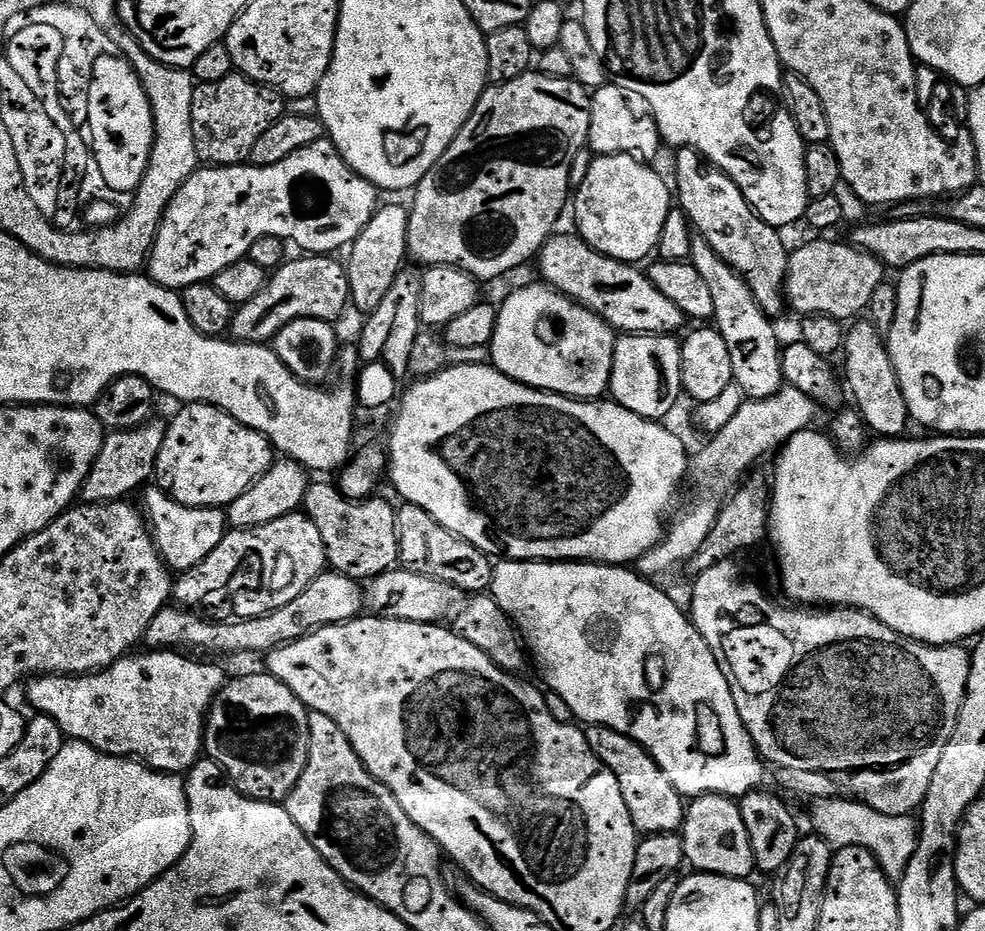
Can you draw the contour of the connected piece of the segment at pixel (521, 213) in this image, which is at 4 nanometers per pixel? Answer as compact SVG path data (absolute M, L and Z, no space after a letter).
M529 70L525 76L519 76L513 80L505 80L504 83L485 88L478 106L470 114L466 126L450 142L446 154L438 158L436 163L425 176L420 179L420 183L414 189L412 204L408 214L408 254L409 257L423 266L450 266L451 268L461 268L463 272L468 272L476 277L477 281L496 280L499 276L504 276L507 272L512 272L515 268L523 266L527 260L535 261L540 255L540 249L544 247L549 236L557 231L556 223L560 220L560 215L564 212L564 207L570 204L570 166L578 154L588 143L588 131L590 130L590 106L592 97L589 89L584 85L576 83L575 79L559 80L549 76L540 75L539 71Z

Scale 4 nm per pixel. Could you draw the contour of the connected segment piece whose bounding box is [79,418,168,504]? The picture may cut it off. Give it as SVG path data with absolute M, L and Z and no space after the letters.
M153 418L140 428L127 428L125 432L109 431L104 438L104 445L90 470L90 474L84 479L84 486L80 489L79 499L85 504L109 504L115 500L128 500L131 492L139 493L155 477L158 454L162 450L162 442L168 433L165 421Z

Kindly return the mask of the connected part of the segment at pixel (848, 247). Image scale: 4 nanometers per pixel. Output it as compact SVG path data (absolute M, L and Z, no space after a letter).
M812 238L816 240L812 240L809 244L804 244L800 249L793 251L791 255L788 257L788 277L786 278L786 282L784 283L784 295L786 297L786 304L789 309L792 308L796 312L800 312L799 315L801 317L806 316L833 316L835 320L839 320L841 322L851 321L853 318L851 316L856 316L865 311L867 309L868 303L870 302L870 297L873 296L874 290L878 290L878 286L880 284L885 283L886 280L886 269L883 264L880 263L878 258L874 258L870 255L869 252L861 252L858 248L853 248L851 243L844 242L844 244L835 244L834 241L828 240L832 238Z

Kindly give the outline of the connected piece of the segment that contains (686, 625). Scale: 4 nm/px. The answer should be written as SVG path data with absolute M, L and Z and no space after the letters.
M501 559L492 570L492 587L490 595L498 602L498 606L512 619L516 629L524 638L527 651L536 659L540 667L540 676L548 683L548 692L558 694L566 706L570 706L573 717L585 725L601 724L603 728L618 730L618 734L626 734L634 742L638 742L651 754L654 762L674 782L674 786L685 798L698 796L726 796L739 798L748 792L754 792L765 787L764 768L765 761L756 751L756 744L750 738L742 718L738 714L738 706L734 706L734 694L730 690L730 682L726 682L726 674L718 666L710 646L698 634L692 625L691 619L686 615L685 609L674 606L670 602L667 591L662 587L655 588L651 579L640 575L639 571L628 566L613 566L595 562L541 562L539 560L506 560Z

